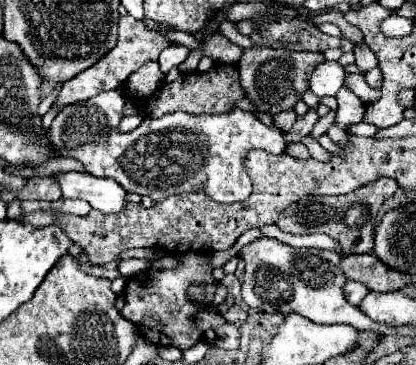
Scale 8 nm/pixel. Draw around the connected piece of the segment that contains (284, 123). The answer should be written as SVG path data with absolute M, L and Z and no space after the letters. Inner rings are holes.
M286 109L286 111L276 113L272 121L274 121L274 125L276 125L278 129L282 129L282 131L290 131L292 125L294 125L294 121L296 121L296 113L294 113L294 109Z

